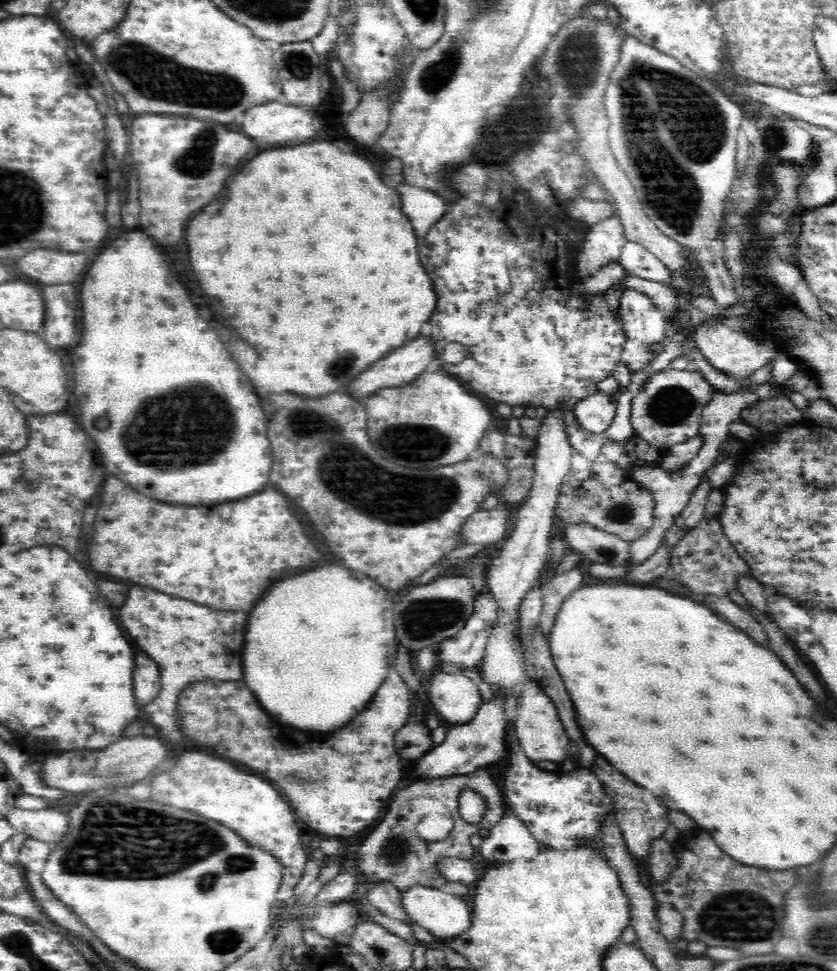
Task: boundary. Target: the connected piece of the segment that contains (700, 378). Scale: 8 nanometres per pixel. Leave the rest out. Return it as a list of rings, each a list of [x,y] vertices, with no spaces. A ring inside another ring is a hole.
[[[667,368],[652,374],[637,396],[631,400],[631,424],[634,437],[640,437],[641,440],[665,452],[670,446],[688,442],[699,435],[703,411],[718,392],[699,370]]]

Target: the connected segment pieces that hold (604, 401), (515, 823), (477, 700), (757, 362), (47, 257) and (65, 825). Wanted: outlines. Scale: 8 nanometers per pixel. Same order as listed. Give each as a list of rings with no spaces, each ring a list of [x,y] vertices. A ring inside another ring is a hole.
[[[596,392],[578,402],[573,411],[581,428],[597,435],[603,434],[616,417],[616,400]]]
[[[506,806],[502,820],[490,829],[478,848],[491,862],[514,862],[516,859],[530,859],[538,855],[542,844],[534,838],[521,820]]]
[[[443,670],[436,675],[429,675],[427,679],[429,680],[427,693],[430,693],[430,701],[441,719],[454,724],[462,724],[474,718],[483,700],[475,685],[475,678],[470,672],[454,670],[449,674]]]
[[[704,320],[698,324],[691,338],[702,356],[709,360],[714,368],[721,370],[726,375],[735,377],[739,381],[742,378],[748,378],[758,368],[762,368],[764,364],[771,363],[775,359],[775,352],[777,351],[777,348],[776,350],[772,348],[773,344],[758,342],[756,338],[753,338],[752,333],[730,328],[718,320]]]
[[[34,250],[18,260],[18,268],[32,280],[42,284],[72,282],[88,264],[82,252],[58,252],[58,250]]]
[[[12,808],[4,819],[10,822],[17,832],[26,832],[29,837],[43,840],[53,846],[64,840],[70,830],[70,816],[60,810],[20,810]]]

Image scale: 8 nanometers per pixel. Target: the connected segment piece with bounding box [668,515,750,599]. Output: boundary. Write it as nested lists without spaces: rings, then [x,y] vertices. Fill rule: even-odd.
[[[717,515],[704,516],[698,526],[684,534],[684,538],[674,546],[671,553],[668,576],[683,582],[696,594],[712,595],[716,599],[728,597],[730,590],[737,589],[737,578],[742,575],[750,575],[749,569],[723,536]]]

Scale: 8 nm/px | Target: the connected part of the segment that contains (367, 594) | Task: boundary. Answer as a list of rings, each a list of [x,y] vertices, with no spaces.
[[[338,564],[320,566],[320,568],[300,574],[300,576],[276,580],[272,584],[272,588],[256,602],[256,606],[250,612],[248,624],[246,624],[246,638],[244,638],[246,644],[244,644],[244,652],[242,652],[244,682],[254,692],[254,696],[260,700],[264,710],[272,716],[278,716],[280,722],[292,724],[296,728],[306,728],[306,730],[334,730],[334,726],[342,726],[342,722],[350,722],[350,718],[354,718],[356,714],[362,712],[362,708],[356,708],[356,706],[366,706],[366,702],[370,702],[370,694],[374,694],[374,690],[378,690],[378,686],[382,684],[382,678],[386,678],[386,670],[394,662],[398,642],[394,636],[392,614],[394,614],[394,602],[392,602],[392,596],[388,590],[384,590],[380,584],[376,584],[368,576],[364,576],[360,572],[352,572]]]

